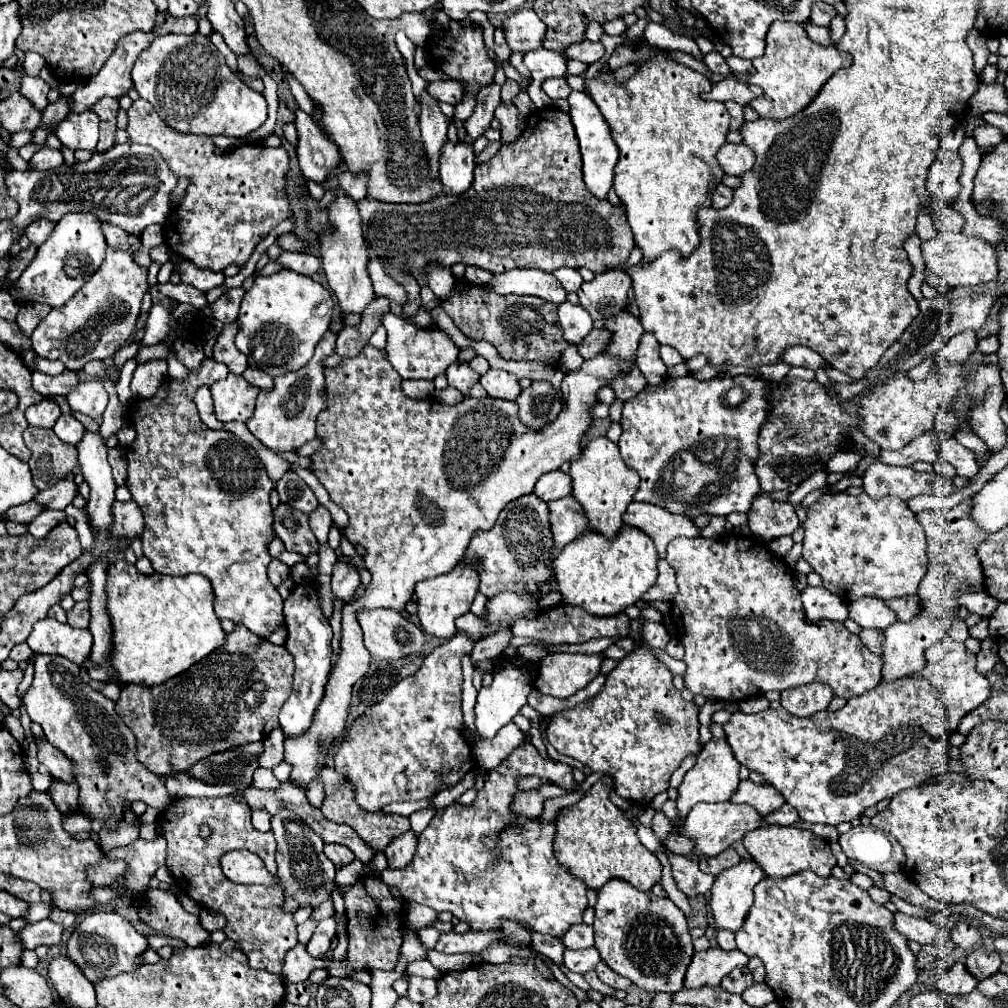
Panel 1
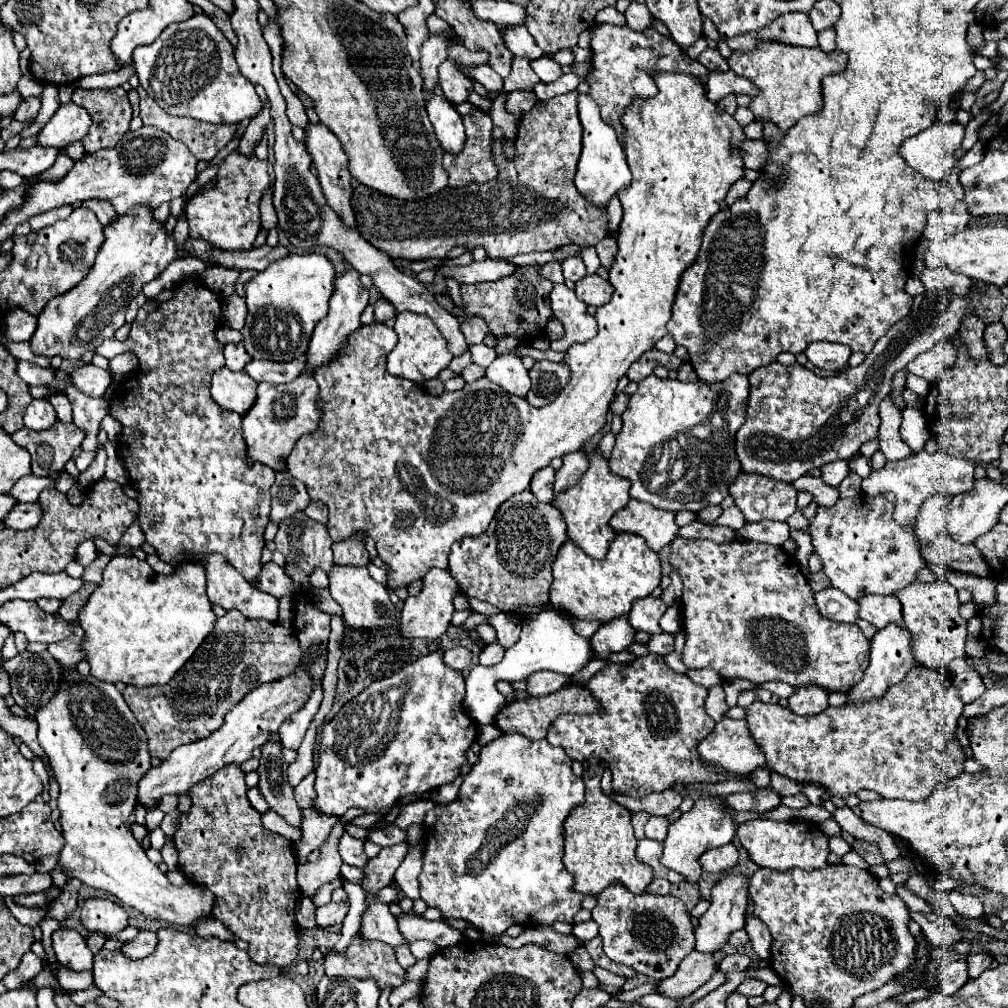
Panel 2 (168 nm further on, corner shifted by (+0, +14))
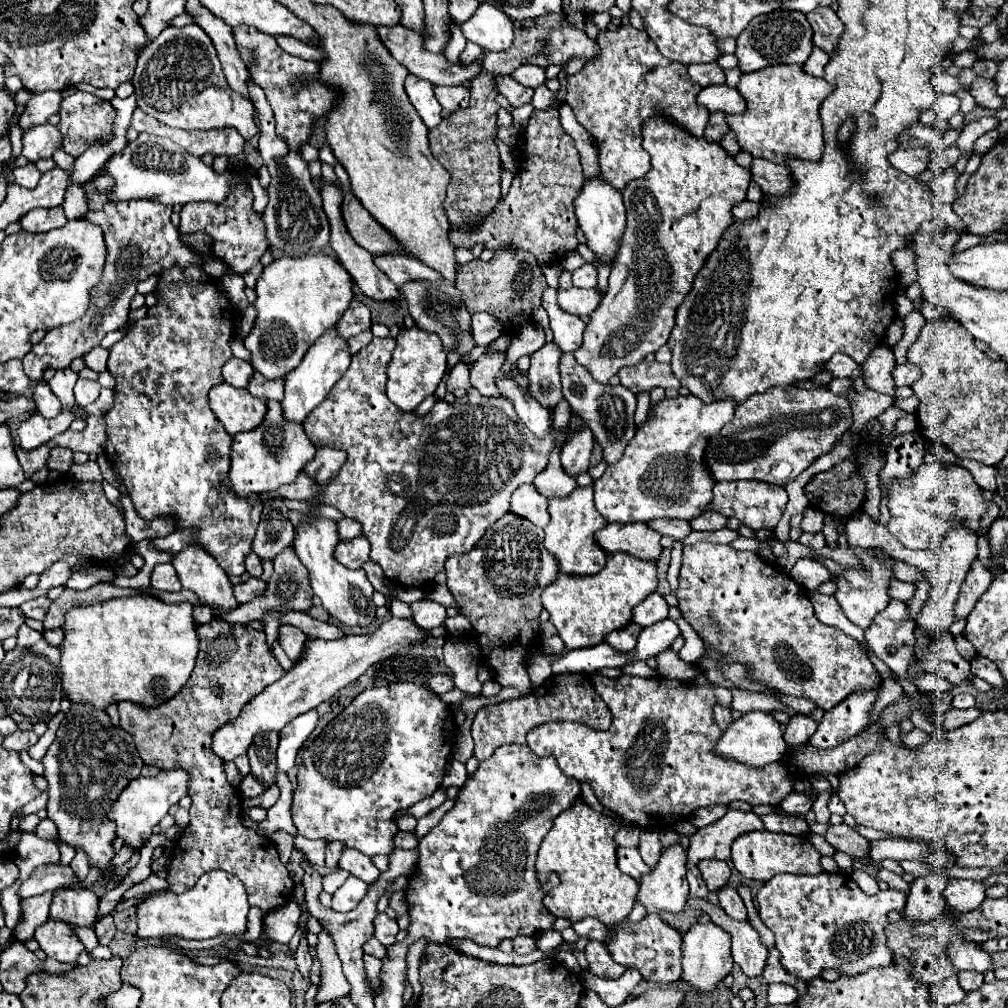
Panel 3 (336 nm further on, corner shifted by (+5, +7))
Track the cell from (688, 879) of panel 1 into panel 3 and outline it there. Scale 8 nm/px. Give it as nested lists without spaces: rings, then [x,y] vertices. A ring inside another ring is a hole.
[[[619,848],[617,850],[617,864],[621,868],[621,872],[633,876],[635,880],[641,880],[643,874],[647,874],[651,868],[643,862],[643,858],[639,856],[637,848]]]

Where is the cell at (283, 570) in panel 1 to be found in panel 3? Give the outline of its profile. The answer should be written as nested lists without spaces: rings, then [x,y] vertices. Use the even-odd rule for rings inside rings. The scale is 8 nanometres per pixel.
[[[249,578],[249,580],[243,582],[243,584],[235,584],[233,590],[235,590],[235,598],[237,598],[241,604],[245,604],[245,602],[251,602],[251,600],[255,600],[257,596],[265,594],[267,582],[263,582],[261,578]]]

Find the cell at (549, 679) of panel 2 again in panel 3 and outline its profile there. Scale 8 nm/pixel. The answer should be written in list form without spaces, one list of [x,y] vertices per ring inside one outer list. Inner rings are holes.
[[[505,512],[487,532],[481,536],[479,544],[467,554],[453,554],[447,558],[447,588],[457,600],[461,614],[467,616],[473,624],[473,640],[483,650],[483,660],[495,670],[495,680],[505,688],[517,688],[521,694],[531,694],[531,678],[527,674],[525,656],[529,648],[535,644],[539,632],[539,614],[541,606],[541,592],[551,580],[555,580],[559,572],[559,560],[551,556],[551,552],[543,544],[543,528],[523,520],[513,512]]]

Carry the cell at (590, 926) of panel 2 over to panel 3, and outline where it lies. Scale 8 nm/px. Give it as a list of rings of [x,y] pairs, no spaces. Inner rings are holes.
[[[583,918],[583,920],[577,920],[577,922],[573,922],[573,926],[571,926],[575,932],[577,932],[577,936],[579,938],[589,938],[589,940],[599,940],[599,942],[603,942],[605,938],[607,938],[607,932],[605,932],[605,924],[603,922],[599,922],[597,918]]]

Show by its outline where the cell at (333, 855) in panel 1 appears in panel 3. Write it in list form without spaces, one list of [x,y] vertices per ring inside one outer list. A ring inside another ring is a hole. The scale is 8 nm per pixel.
[[[345,848],[339,860],[339,868],[351,872],[355,878],[365,880],[365,882],[373,882],[379,876],[379,870],[373,866],[371,858],[363,856],[359,850],[353,848]]]

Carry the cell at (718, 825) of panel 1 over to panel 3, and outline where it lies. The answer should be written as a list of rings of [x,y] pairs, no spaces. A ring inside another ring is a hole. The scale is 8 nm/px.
[[[671,844],[661,852],[655,870],[639,882],[637,900],[647,906],[647,912],[679,912],[689,896],[687,882],[687,848]]]

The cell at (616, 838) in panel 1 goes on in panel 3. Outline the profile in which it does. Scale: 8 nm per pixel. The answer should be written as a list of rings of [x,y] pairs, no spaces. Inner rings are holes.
[[[583,798],[555,818],[553,828],[543,838],[537,858],[539,880],[545,880],[549,872],[557,872],[561,878],[561,884],[543,898],[549,912],[571,920],[593,916],[605,924],[615,924],[633,910],[639,882],[623,874],[617,866],[617,832],[619,824],[595,812]]]

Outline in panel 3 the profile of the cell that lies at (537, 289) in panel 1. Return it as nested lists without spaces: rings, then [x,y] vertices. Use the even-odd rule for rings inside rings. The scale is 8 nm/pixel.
[[[393,254],[393,256],[381,256],[375,258],[377,268],[381,268],[389,280],[401,288],[403,284],[411,282],[411,280],[429,280],[429,282],[443,282],[443,276],[429,268],[427,264],[423,264],[417,258],[411,256],[403,256],[403,254]]]

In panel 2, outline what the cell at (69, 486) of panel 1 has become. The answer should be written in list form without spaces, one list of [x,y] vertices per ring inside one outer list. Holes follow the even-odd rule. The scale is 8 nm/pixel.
[[[26,475],[22,477],[8,495],[16,497],[18,503],[34,503],[40,495],[42,489],[50,489],[54,487],[54,479],[48,477],[36,477],[36,475]]]

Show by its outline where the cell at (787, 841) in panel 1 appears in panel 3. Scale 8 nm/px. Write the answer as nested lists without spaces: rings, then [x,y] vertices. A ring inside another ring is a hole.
[[[749,832],[739,836],[735,844],[731,846],[731,860],[735,868],[751,880],[767,882],[771,876],[781,874],[781,872],[791,872],[791,874],[819,874],[823,872],[819,864],[821,854],[813,848],[809,842],[809,836],[793,836],[793,834],[779,834],[779,832]]]

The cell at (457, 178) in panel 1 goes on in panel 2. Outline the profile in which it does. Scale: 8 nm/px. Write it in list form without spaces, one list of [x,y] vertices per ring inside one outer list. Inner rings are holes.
[[[430,93],[426,97],[426,111],[442,149],[458,153],[464,147],[464,125],[454,105],[448,103],[444,97]]]

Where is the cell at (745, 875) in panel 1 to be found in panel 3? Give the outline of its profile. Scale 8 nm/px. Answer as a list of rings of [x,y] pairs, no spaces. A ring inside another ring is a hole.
[[[707,922],[703,926],[691,926],[685,934],[683,934],[683,976],[681,980],[687,984],[693,984],[699,988],[699,992],[707,992],[711,988],[715,988],[715,984],[719,980],[723,980],[731,968],[733,968],[733,960],[731,960],[731,934],[725,932],[721,926]]]

